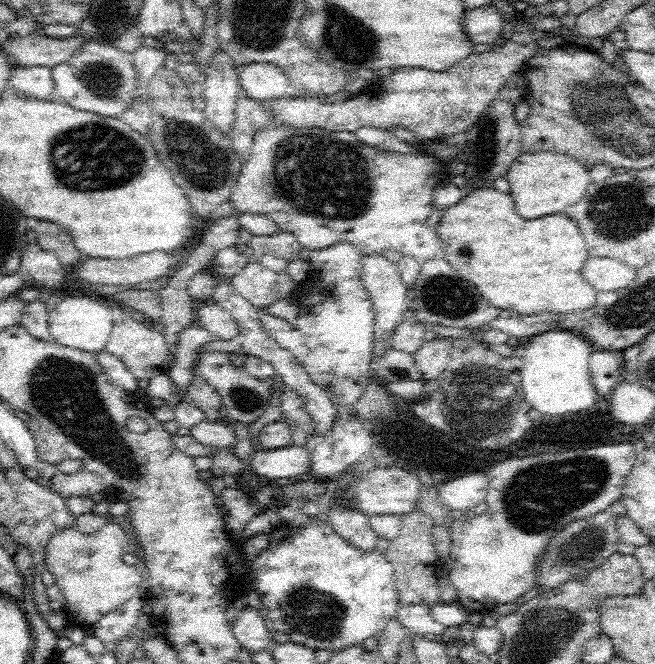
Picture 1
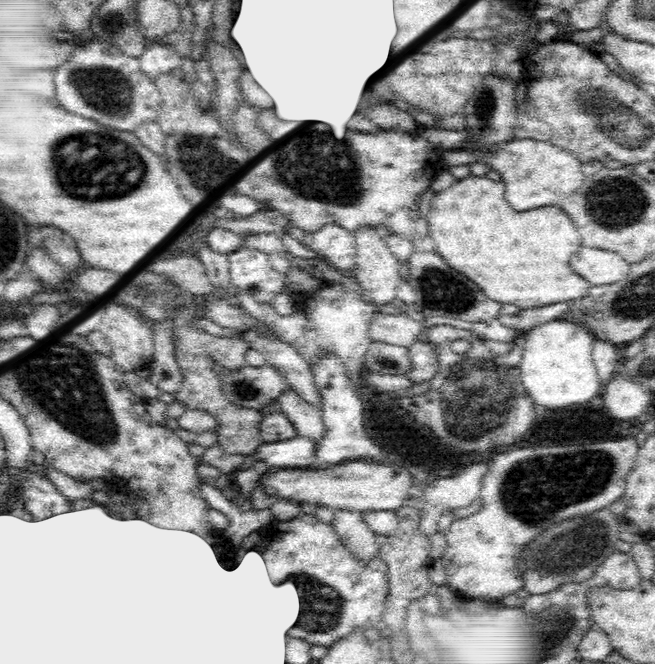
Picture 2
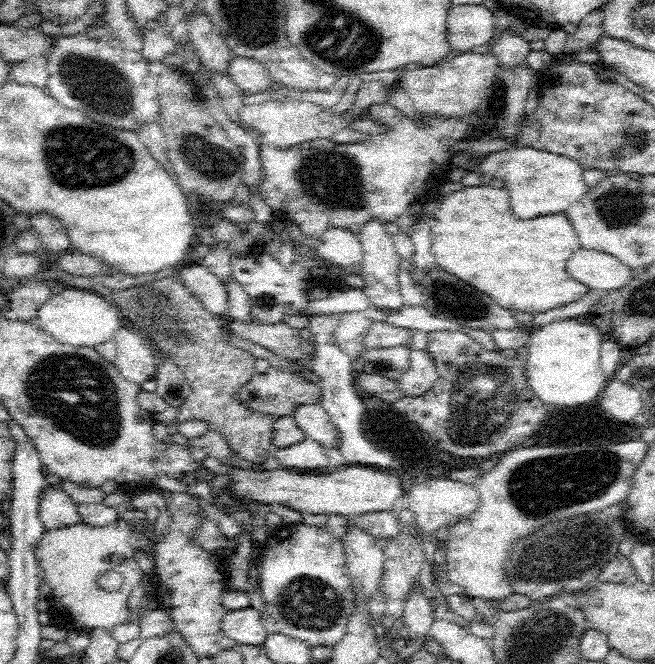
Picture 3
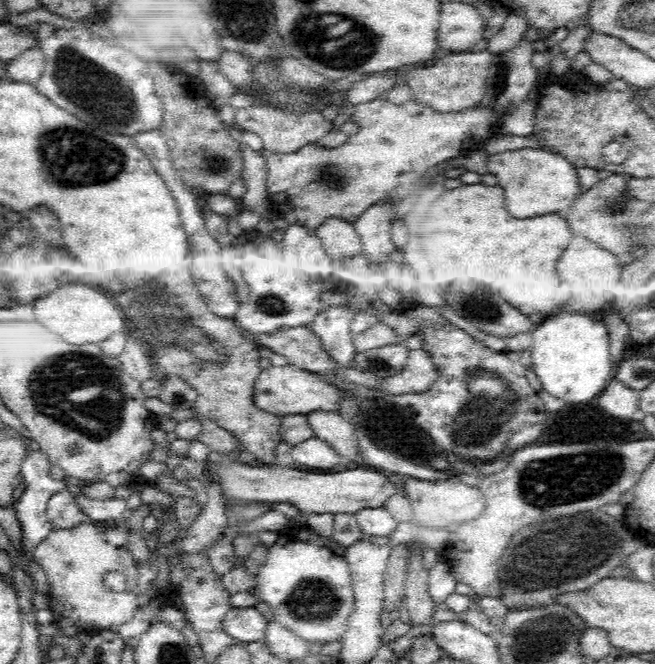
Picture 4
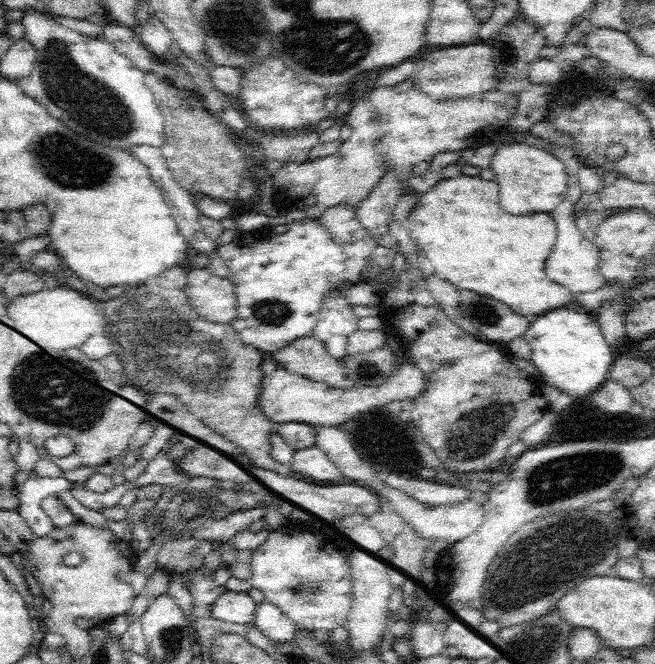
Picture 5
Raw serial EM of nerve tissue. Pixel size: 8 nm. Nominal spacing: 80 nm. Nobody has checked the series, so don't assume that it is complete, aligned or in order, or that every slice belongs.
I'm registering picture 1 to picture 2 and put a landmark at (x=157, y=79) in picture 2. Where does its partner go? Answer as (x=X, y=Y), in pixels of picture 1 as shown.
(x=152, y=72)

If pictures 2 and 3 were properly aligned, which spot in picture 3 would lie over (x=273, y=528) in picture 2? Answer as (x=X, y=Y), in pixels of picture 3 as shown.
(x=277, y=533)

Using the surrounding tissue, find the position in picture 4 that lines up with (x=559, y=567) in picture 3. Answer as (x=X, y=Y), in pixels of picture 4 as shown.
(x=563, y=567)

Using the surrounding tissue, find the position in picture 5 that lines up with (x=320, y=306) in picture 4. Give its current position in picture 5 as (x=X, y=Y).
(x=316, y=307)

